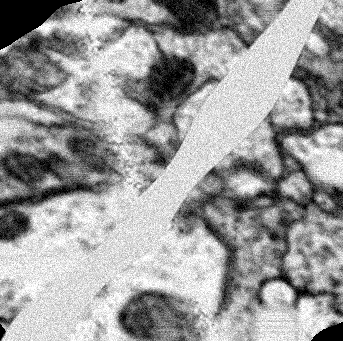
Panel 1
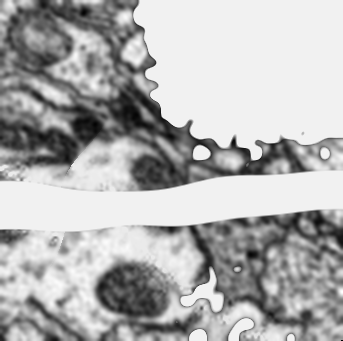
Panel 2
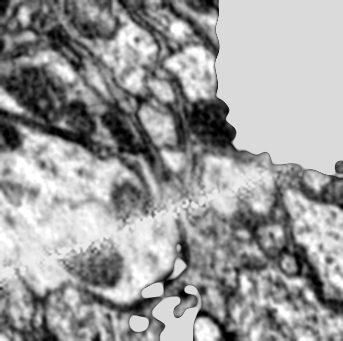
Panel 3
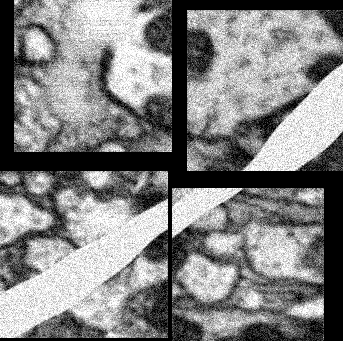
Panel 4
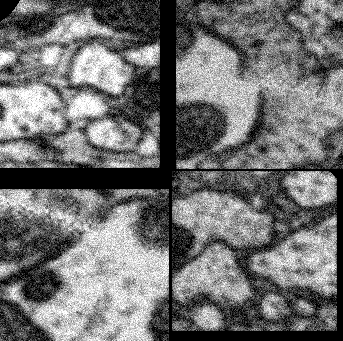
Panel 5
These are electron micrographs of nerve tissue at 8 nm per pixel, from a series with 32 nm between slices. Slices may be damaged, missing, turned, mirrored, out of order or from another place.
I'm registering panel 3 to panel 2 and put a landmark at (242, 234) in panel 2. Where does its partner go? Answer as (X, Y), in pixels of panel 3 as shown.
(224, 245)

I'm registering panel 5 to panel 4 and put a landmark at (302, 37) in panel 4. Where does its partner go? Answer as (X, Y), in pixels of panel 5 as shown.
(74, 319)

